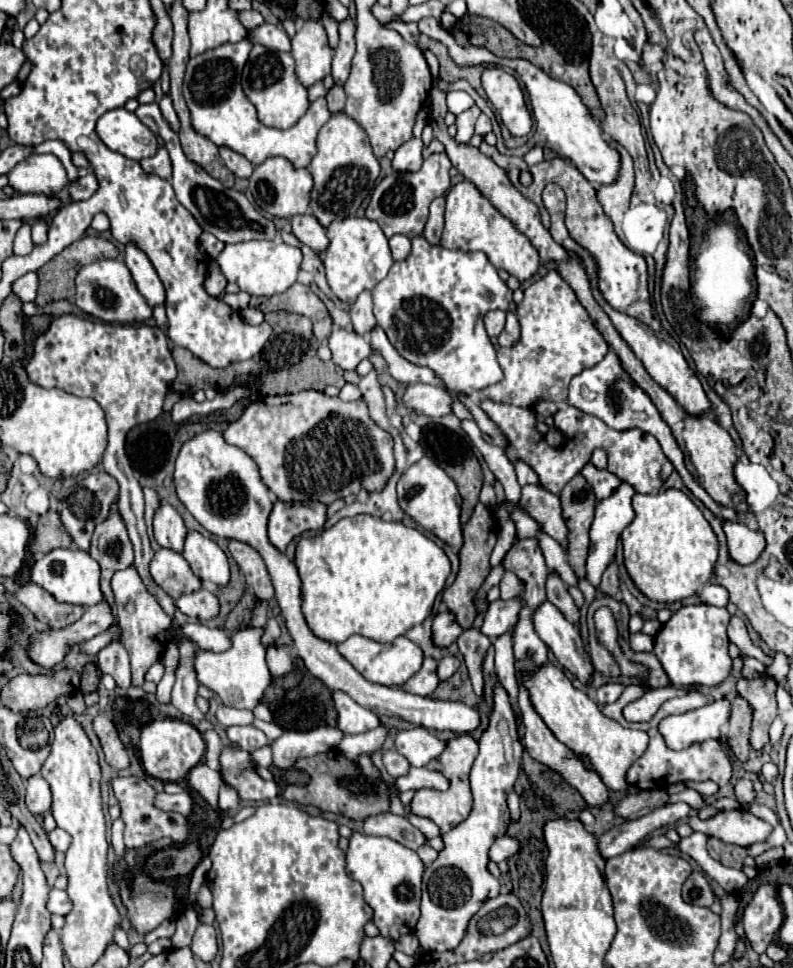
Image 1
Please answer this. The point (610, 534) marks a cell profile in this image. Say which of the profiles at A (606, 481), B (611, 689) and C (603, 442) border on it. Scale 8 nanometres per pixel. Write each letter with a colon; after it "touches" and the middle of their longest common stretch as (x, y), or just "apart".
A: touches (611, 493)
B: apart
C: touches (630, 485)

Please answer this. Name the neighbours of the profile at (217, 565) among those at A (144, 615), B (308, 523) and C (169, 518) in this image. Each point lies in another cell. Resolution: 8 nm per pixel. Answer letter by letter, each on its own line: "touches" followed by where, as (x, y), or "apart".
A: apart
B: apart
C: touches (183, 542)

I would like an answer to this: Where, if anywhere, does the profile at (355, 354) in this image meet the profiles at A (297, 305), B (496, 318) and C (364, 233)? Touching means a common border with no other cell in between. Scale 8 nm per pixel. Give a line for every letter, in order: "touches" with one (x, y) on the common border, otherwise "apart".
A: touches (330, 334)
B: apart
C: apart

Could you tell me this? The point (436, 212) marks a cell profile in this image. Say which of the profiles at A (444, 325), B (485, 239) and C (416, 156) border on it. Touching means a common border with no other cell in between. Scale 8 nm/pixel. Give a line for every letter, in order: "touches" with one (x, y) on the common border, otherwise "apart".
A: touches (428, 241)
B: touches (443, 219)
C: apart

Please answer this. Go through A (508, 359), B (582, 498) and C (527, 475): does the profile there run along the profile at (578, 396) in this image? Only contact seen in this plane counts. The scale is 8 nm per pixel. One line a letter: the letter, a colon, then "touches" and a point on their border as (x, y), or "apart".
A: touches (580, 372)
B: apart
C: apart

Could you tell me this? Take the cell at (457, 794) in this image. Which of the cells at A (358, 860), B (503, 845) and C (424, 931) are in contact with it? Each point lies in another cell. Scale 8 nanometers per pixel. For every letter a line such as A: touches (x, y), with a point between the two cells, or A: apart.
A: apart
B: apart
C: touches (470, 791)

